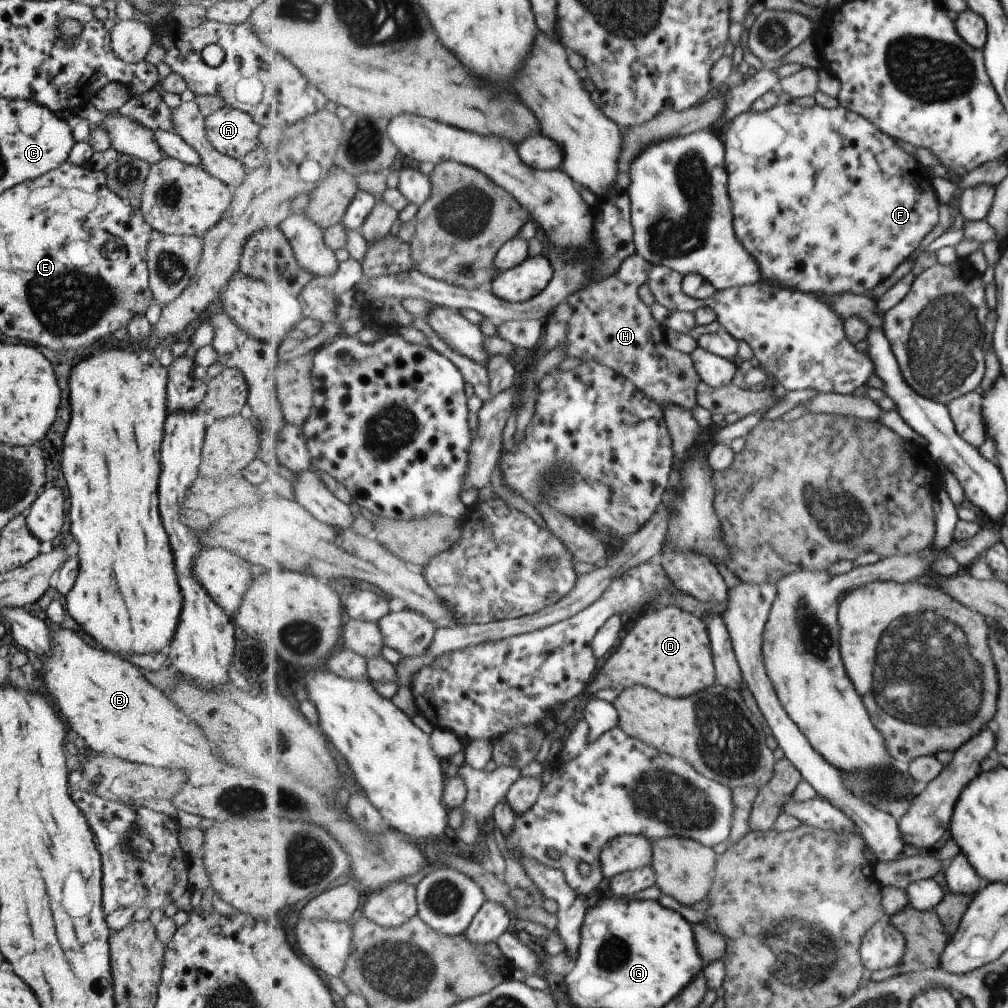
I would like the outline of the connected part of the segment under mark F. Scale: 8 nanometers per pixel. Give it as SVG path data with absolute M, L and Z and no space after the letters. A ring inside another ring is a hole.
M791 102L775 105L766 111L747 111L730 122L724 130L726 146L726 167L729 174L728 186L734 203L734 227L743 246L758 260L763 282L779 287L800 290L814 295L872 295L873 290L890 279L893 273L921 246L923 238L937 224L937 202L931 188L931 170L917 162L911 153L901 150L896 140L885 134L875 123L863 115L847 110L845 107L835 109L818 105L803 107Z

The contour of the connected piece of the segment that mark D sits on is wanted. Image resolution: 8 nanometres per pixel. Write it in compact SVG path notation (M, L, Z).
M665 606L656 608L652 613L647 613L639 618L632 629L623 635L622 643L602 666L595 682L588 688L588 696L595 696L596 692L603 688L610 688L620 695L624 690L635 685L643 685L658 690L661 694L673 698L687 698L691 694L697 694L709 686L713 686L716 680L716 666L713 666L714 651L711 648L710 631L708 624L701 618L691 614L678 606Z

